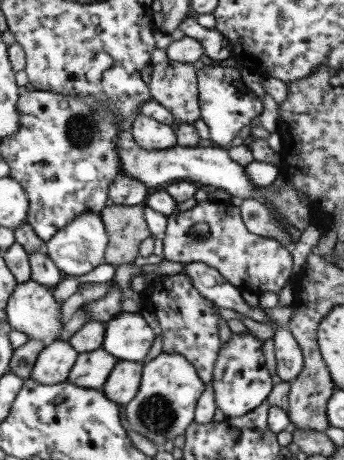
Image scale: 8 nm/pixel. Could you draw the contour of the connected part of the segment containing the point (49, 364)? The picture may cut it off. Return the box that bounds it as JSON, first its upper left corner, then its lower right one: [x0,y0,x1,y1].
[30,340,81,385]

